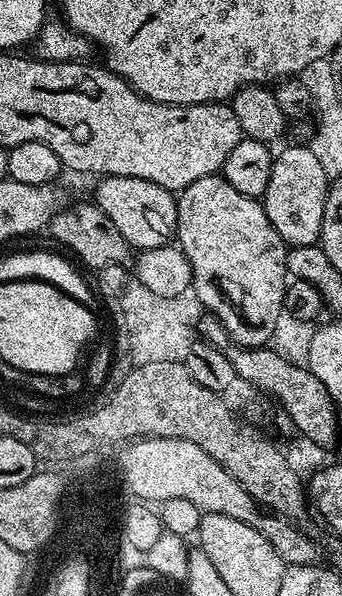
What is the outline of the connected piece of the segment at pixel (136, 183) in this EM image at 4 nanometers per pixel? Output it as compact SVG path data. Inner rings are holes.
M107 175L97 180L98 188L92 196L93 202L120 229L120 237L138 251L165 247L178 230L178 201L175 192L164 189L152 181L140 177Z

